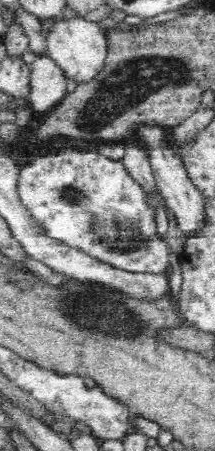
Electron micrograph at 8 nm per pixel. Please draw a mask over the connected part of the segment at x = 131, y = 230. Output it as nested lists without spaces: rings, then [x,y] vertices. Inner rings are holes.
[[[70,149],[31,158],[19,170],[17,196],[29,216],[54,241],[82,250],[93,258],[128,272],[168,274],[170,271],[171,247],[158,234],[157,210],[148,201],[148,191],[136,182],[123,161],[112,160],[98,151]]]

